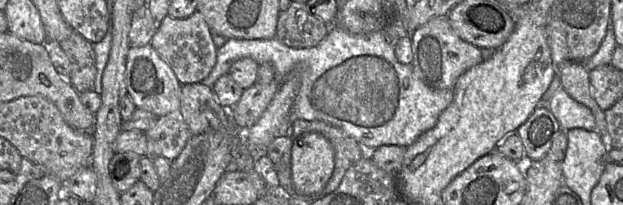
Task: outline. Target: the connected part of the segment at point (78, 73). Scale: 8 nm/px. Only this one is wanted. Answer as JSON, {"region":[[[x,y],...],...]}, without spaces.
{"region":[[[75,31],[68,39],[58,44],[67,55],[71,65],[69,83],[78,93],[93,90],[96,77],[93,44]]]}

